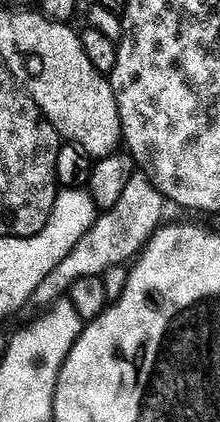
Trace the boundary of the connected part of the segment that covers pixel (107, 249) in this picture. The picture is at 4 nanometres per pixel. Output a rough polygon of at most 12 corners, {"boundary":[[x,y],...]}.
{"boundary":[[132,176],[55,266],[54,297],[136,261],[162,227],[165,197]]}

